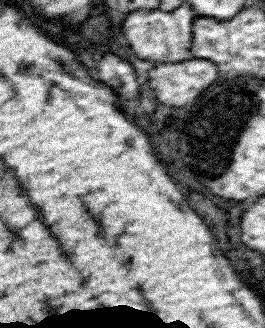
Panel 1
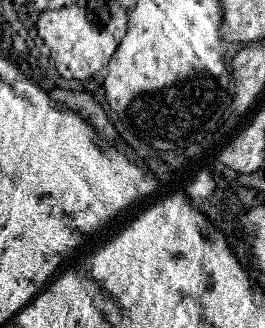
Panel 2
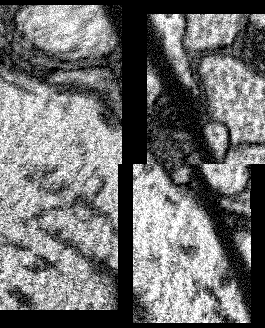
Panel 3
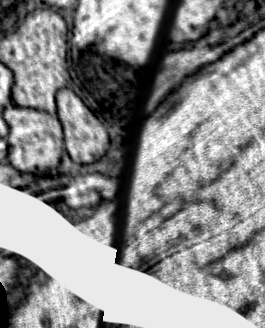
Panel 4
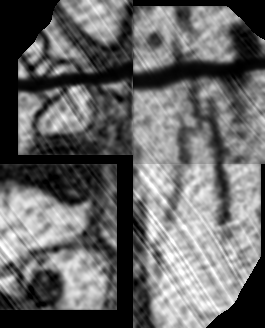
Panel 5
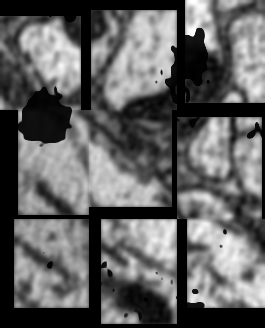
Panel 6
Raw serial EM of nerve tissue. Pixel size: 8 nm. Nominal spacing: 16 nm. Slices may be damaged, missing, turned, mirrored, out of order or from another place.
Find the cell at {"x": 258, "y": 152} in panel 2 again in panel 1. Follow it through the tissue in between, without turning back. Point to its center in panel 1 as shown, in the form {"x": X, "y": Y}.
{"x": 153, "y": 36}

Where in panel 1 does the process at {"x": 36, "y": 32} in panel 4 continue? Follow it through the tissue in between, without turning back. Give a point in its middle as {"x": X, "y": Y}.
{"x": 245, "y": 46}

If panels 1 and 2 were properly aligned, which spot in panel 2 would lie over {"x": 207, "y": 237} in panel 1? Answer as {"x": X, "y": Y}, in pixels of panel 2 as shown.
{"x": 67, "y": 114}

